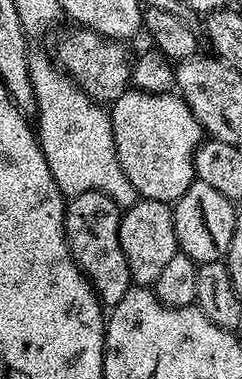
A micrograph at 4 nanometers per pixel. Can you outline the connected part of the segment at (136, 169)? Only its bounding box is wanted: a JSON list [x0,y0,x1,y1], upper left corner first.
[110,87,202,203]

